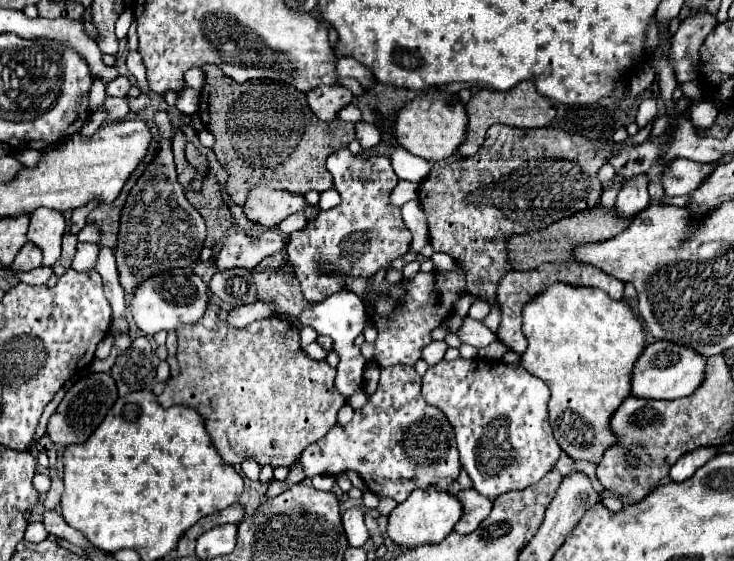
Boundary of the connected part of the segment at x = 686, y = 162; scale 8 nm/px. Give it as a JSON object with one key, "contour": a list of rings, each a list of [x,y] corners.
{"contour":[[[676,159],[672,167],[664,169],[662,183],[666,195],[686,195],[696,191],[716,169],[716,163],[698,163],[690,159]]]}

